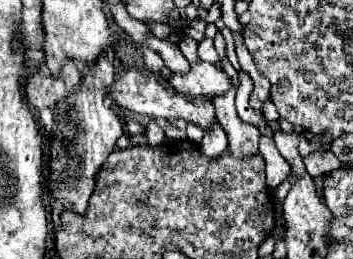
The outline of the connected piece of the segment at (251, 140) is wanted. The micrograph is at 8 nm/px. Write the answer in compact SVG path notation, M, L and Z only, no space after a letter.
M216 33L214 37L214 47L218 51L218 55L222 57L222 69L226 71L226 75L232 81L232 87L222 93L220 97L216 97L212 101L214 109L216 109L216 117L222 125L222 129L228 135L228 143L230 143L230 151L234 153L234 157L238 159L246 159L258 153L258 139L260 139L260 131L254 125L248 125L244 121L240 121L238 113L236 113L236 105L234 105L234 95L238 89L238 73L234 71L232 63L228 61L226 53L224 53L224 39L220 33Z

